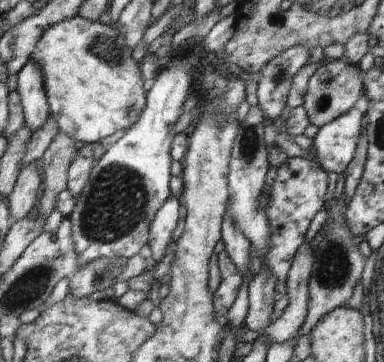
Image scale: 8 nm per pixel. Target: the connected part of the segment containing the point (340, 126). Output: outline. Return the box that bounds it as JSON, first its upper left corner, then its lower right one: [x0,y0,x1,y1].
[312,108,362,174]

